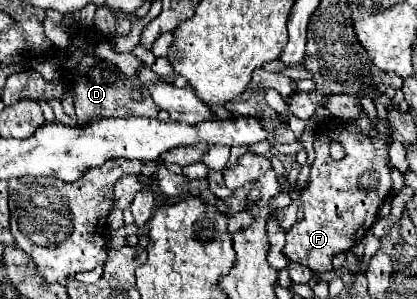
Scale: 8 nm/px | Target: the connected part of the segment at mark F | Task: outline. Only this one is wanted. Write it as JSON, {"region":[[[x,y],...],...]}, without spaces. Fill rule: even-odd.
{"region":[[[364,114],[356,122],[346,122],[342,130],[328,132],[322,126],[322,132],[316,134],[316,158],[312,164],[310,180],[300,190],[304,218],[286,232],[286,246],[282,250],[282,254],[290,262],[310,266],[310,270],[314,272],[328,272],[332,270],[332,258],[336,254],[348,252],[368,234],[372,220],[376,220],[380,204],[392,190],[386,134],[370,138],[368,130],[372,126],[376,126],[376,120],[368,120],[368,116]],[[332,140],[344,146],[346,156],[342,160],[334,160],[330,156]]]}

